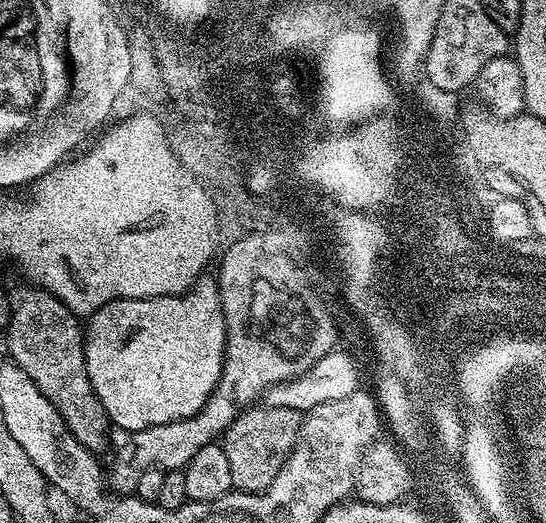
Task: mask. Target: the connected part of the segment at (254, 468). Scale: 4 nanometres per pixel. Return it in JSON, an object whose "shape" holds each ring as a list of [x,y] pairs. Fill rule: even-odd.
{"shape":[[[250,406],[228,425],[220,437],[220,443],[232,470],[232,482],[239,492],[262,492],[276,478],[293,450],[297,431],[300,430],[303,413],[294,416],[296,410]]]}

